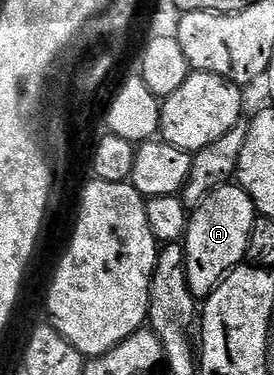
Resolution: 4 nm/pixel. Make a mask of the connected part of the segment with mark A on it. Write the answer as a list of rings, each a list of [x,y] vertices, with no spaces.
[[[237,183],[221,184],[199,208],[190,212],[190,225],[186,227],[184,247],[186,250],[186,273],[188,286],[195,301],[205,301],[206,297],[218,289],[233,268],[239,267],[246,259],[248,238],[256,219],[256,209],[252,198]]]

